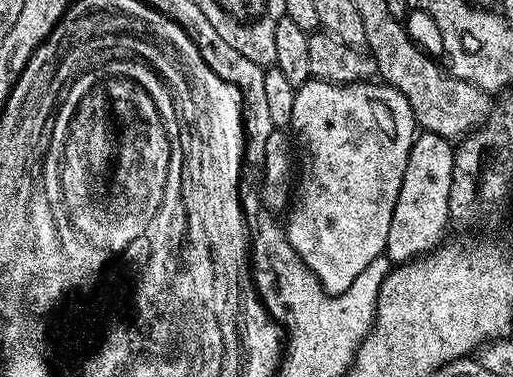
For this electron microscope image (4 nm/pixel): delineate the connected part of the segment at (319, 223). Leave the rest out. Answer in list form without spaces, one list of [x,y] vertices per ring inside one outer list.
[[[309,79],[303,86],[296,89],[296,93],[294,94],[294,118],[292,119],[290,125],[291,131],[294,133],[296,131],[295,139],[298,141],[300,139],[300,144],[304,147],[304,156],[308,161],[304,164],[304,173],[299,173],[298,176],[298,191],[295,193],[294,199],[290,204],[290,211],[287,213],[288,216],[288,224],[286,223],[286,233],[289,240],[290,246],[293,247],[293,250],[297,252],[300,260],[312,271],[316,276],[318,282],[321,283],[321,286],[324,288],[324,291],[337,296],[338,294],[342,294],[346,290],[350,290],[350,282],[354,282],[355,280],[359,280],[360,275],[362,274],[362,270],[366,270],[366,266],[370,266],[370,262],[374,262],[374,258],[378,258],[379,256],[385,255],[384,247],[386,246],[386,234],[390,234],[390,218],[394,218],[394,202],[398,202],[398,190],[402,190],[402,174],[406,174],[406,162],[410,158],[410,146],[412,145],[413,140],[416,139],[418,135],[418,125],[416,119],[414,118],[414,114],[410,110],[410,102],[406,102],[406,98],[402,93],[400,93],[394,86],[390,86],[389,84],[383,82],[361,82],[359,84],[332,84],[329,80],[314,80]]]

